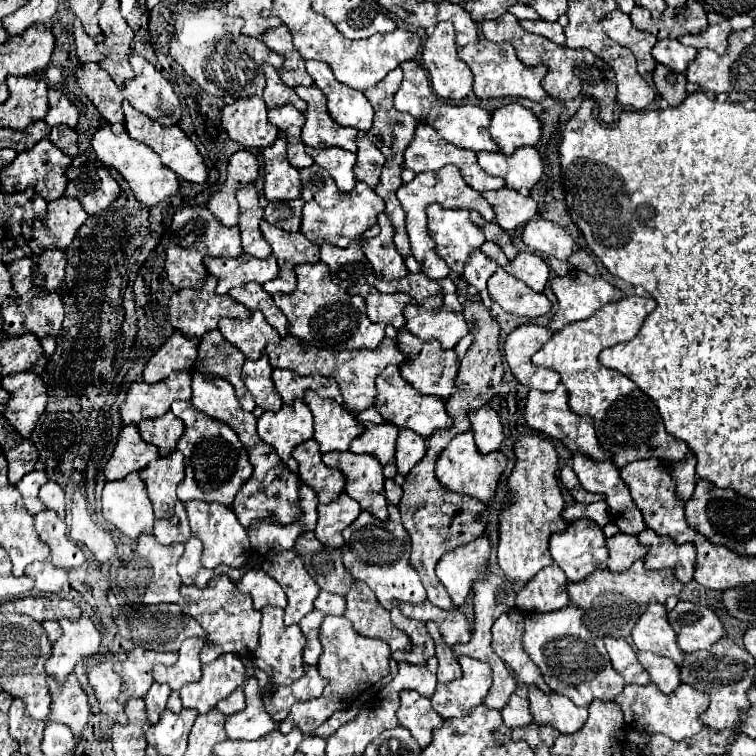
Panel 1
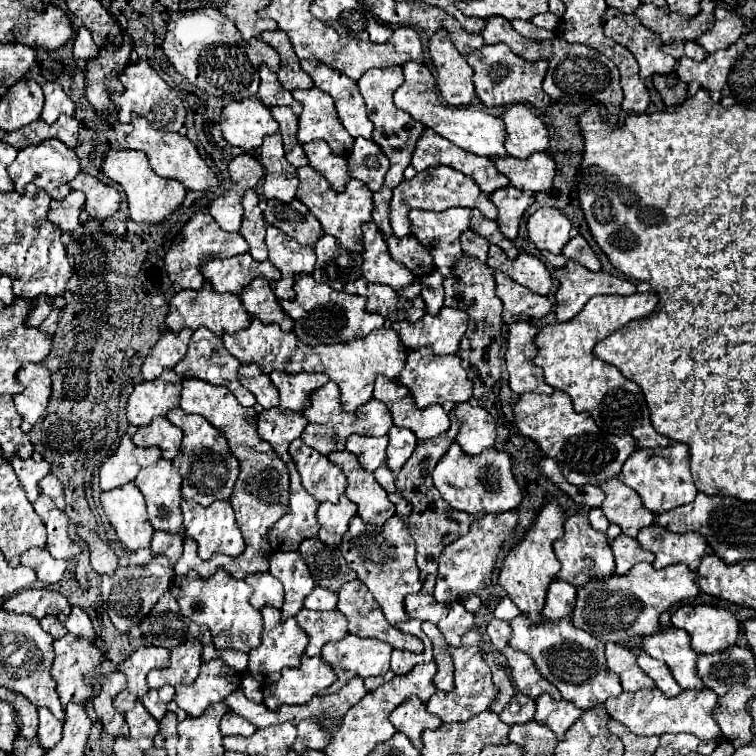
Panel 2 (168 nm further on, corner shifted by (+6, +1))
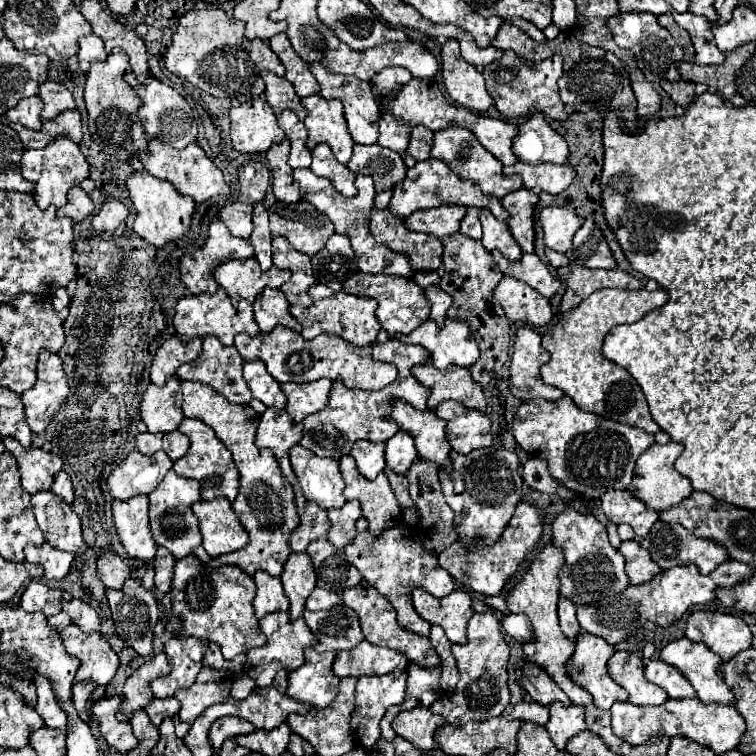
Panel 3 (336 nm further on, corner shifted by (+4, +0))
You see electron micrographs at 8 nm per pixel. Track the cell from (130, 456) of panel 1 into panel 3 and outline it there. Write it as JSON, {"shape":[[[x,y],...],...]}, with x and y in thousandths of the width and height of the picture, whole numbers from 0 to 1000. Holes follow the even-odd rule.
{"shape":[[[175,597],[143,631],[146,652],[153,660],[172,660],[177,655],[201,652],[217,628],[228,620],[228,607],[212,597],[206,602],[188,602]]]}

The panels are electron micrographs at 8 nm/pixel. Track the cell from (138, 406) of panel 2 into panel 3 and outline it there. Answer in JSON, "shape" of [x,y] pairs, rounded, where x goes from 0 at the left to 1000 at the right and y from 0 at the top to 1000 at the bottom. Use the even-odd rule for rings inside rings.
{"shape":[[[222,499],[217,512],[198,509],[196,517],[188,525],[185,552],[193,560],[198,573],[225,573],[233,570],[241,549],[241,517],[238,517],[238,501]]]}

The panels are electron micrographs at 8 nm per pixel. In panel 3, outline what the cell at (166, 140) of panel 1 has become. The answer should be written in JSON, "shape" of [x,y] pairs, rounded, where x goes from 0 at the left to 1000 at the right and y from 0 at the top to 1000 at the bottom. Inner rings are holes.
{"shape":[[[201,184],[196,192],[198,192],[196,202],[185,202],[183,210],[190,216],[190,221],[198,231],[225,239],[238,258],[249,258],[259,269],[270,269],[278,261],[288,261],[288,258],[299,258],[299,261],[304,258],[304,247],[299,245],[294,226],[275,210],[275,205],[267,200],[267,194],[262,189],[251,189],[249,194],[243,194],[238,200],[230,194],[222,194],[220,189],[214,189],[209,184]]]}

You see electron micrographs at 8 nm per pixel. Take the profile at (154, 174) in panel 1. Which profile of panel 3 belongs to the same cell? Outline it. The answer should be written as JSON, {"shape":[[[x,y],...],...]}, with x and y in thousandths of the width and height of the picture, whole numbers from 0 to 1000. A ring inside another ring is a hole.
{"shape":[[[177,229],[169,237],[169,253],[172,253],[172,263],[180,274],[177,308],[183,313],[188,313],[193,321],[198,321],[204,327],[214,327],[225,319],[233,319],[233,316],[241,316],[249,311],[259,269],[254,263],[238,258],[222,239],[206,237],[196,229]]]}

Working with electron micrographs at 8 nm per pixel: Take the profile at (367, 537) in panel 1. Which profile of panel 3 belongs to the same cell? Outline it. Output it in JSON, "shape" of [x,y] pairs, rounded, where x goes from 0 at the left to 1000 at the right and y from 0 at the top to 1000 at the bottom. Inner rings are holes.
{"shape":[[[479,684],[471,692],[471,713],[458,724],[458,734],[460,742],[481,761],[481,766],[497,776],[505,787],[511,787],[516,792],[516,798],[521,800],[524,811],[526,811],[526,824],[529,829],[553,837],[553,840],[569,840],[569,824],[561,821],[548,800],[545,800],[545,782],[550,776],[558,776],[561,782],[566,782],[569,787],[577,790],[590,790],[595,787],[603,776],[601,776],[601,766],[595,763],[595,758],[590,753],[585,753],[579,747],[577,734],[566,731],[553,710],[553,705],[542,697],[521,697],[508,702],[508,708],[495,710],[487,702],[487,689]]]}

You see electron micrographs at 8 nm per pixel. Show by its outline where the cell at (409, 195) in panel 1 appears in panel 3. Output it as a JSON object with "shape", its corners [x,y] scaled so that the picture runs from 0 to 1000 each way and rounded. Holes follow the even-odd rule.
{"shape":[[[579,210],[556,213],[545,224],[540,224],[537,237],[532,242],[526,242],[521,250],[521,258],[516,266],[516,279],[526,287],[540,287],[542,282],[548,282],[553,276],[569,276],[569,274],[582,274],[582,271],[614,271],[614,274],[630,271],[635,276],[640,276],[640,274],[648,276],[659,292],[669,295],[675,290],[675,282],[664,274],[659,261],[638,255],[635,247],[630,247],[630,242],[624,242],[624,239],[606,237],[606,231],[598,229],[593,224],[593,218]]]}

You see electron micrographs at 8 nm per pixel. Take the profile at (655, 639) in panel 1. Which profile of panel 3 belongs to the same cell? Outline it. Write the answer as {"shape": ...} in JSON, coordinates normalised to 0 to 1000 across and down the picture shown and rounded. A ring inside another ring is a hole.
{"shape":[[[902,843],[902,845],[897,845],[897,848],[884,851],[884,853],[876,858],[873,872],[881,874],[881,877],[886,877],[886,880],[892,880],[894,885],[899,885],[899,888],[907,893],[907,898],[915,903],[915,909],[918,909],[921,917],[923,917],[923,925],[926,925],[931,933],[942,933],[942,930],[971,933],[971,930],[974,930],[974,922],[971,922],[968,911],[960,909],[960,903],[958,903],[958,898],[955,898],[955,893],[952,893],[955,872],[952,872],[947,864],[937,861],[937,856],[931,856],[931,851],[929,851],[929,853],[926,853],[926,851],[915,851],[913,845]]]}

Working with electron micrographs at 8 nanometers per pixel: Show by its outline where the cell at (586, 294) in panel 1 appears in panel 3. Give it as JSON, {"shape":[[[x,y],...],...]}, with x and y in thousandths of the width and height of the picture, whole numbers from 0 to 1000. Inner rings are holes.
{"shape":[[[749,351],[738,356],[738,364],[749,374],[749,388],[743,393],[743,411],[759,409],[767,398],[799,380],[820,382],[847,382],[849,372],[820,356],[778,356],[767,351]]]}

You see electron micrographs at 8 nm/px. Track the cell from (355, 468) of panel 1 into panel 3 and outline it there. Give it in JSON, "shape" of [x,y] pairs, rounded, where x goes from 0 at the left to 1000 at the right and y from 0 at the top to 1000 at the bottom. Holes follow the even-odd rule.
{"shape":[[[455,602],[450,607],[450,623],[458,639],[455,657],[476,663],[492,708],[505,708],[511,700],[532,694],[532,673],[508,623],[495,636],[487,636],[481,634],[481,628],[476,628],[471,610],[463,602]]]}

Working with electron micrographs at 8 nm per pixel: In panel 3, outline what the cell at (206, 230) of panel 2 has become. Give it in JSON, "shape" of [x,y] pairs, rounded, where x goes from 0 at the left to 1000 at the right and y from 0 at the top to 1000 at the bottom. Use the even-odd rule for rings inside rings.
{"shape":[[[294,292],[278,298],[275,319],[259,335],[243,337],[238,345],[241,372],[254,390],[286,388],[288,377],[280,372],[280,358],[302,343],[331,343],[336,340],[328,316],[310,313]]]}

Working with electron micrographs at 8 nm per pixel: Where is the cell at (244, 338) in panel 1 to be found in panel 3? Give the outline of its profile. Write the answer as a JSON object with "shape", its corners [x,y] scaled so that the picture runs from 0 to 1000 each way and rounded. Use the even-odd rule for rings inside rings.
{"shape":[[[365,433],[360,440],[347,440],[341,446],[331,446],[325,440],[312,443],[312,462],[323,478],[344,475],[352,480],[354,493],[365,499],[370,507],[410,507],[426,499],[452,501],[458,512],[466,515],[505,515],[524,501],[524,485],[516,480],[500,480],[492,475],[492,459],[466,459],[455,454],[447,443],[421,443],[415,448],[402,448],[397,440],[381,433]]]}

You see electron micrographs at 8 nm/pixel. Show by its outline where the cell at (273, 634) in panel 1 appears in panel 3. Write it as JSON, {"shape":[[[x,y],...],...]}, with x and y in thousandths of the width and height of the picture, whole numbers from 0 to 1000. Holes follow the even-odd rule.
{"shape":[[[357,811],[352,816],[344,819],[344,835],[352,840],[352,853],[347,856],[339,856],[339,858],[331,858],[325,866],[328,866],[328,874],[323,880],[323,890],[328,896],[333,896],[339,901],[341,909],[354,909],[360,906],[365,890],[370,885],[381,885],[381,888],[389,888],[392,882],[397,882],[402,877],[402,858],[405,856],[413,856],[421,851],[418,840],[410,835],[410,829],[405,827],[402,816],[397,819],[384,819],[381,811]]]}

